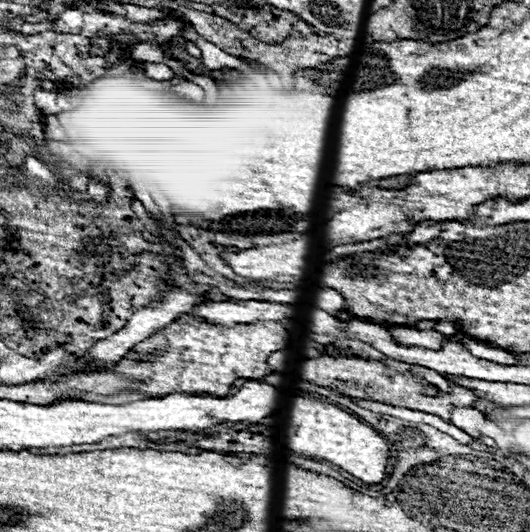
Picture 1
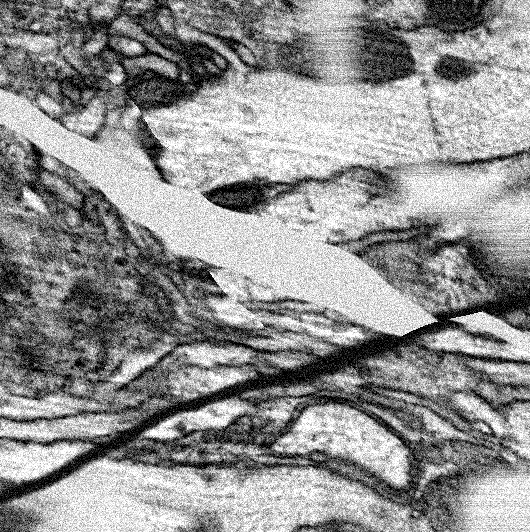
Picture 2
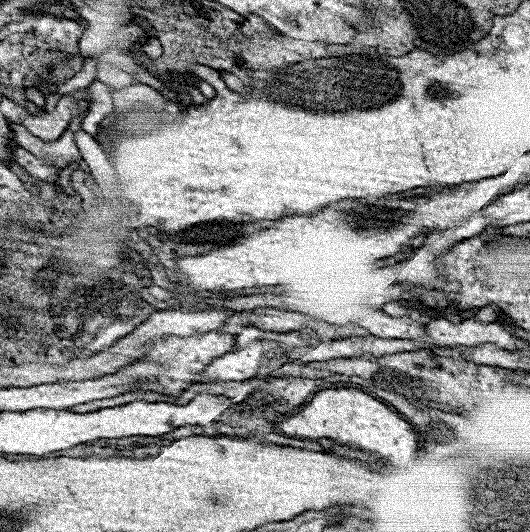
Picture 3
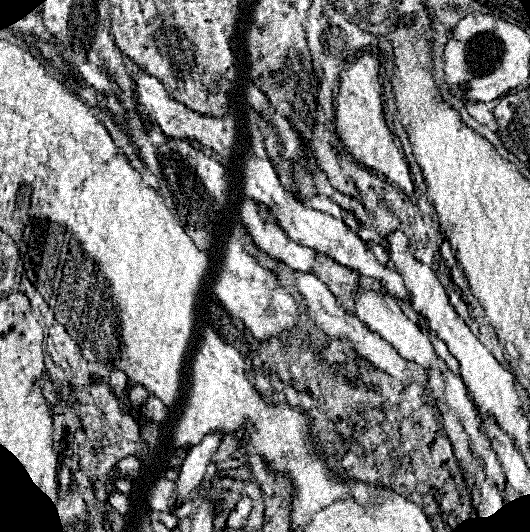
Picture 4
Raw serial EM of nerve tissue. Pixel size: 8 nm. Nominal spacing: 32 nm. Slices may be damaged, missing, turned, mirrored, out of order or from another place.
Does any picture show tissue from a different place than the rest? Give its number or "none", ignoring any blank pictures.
none

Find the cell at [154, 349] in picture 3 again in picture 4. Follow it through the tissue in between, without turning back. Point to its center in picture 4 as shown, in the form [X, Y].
[340, 279]

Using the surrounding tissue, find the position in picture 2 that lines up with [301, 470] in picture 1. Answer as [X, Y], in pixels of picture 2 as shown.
[335, 477]

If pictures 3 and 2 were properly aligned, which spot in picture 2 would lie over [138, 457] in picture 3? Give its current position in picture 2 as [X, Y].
[150, 462]

